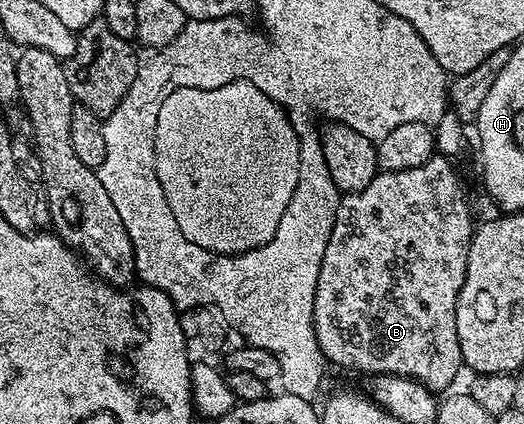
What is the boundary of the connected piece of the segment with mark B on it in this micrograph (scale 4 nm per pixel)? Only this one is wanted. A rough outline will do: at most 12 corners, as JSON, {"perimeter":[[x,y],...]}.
{"perimeter":[[449,157],[340,196],[329,365],[437,394],[474,223]]}

